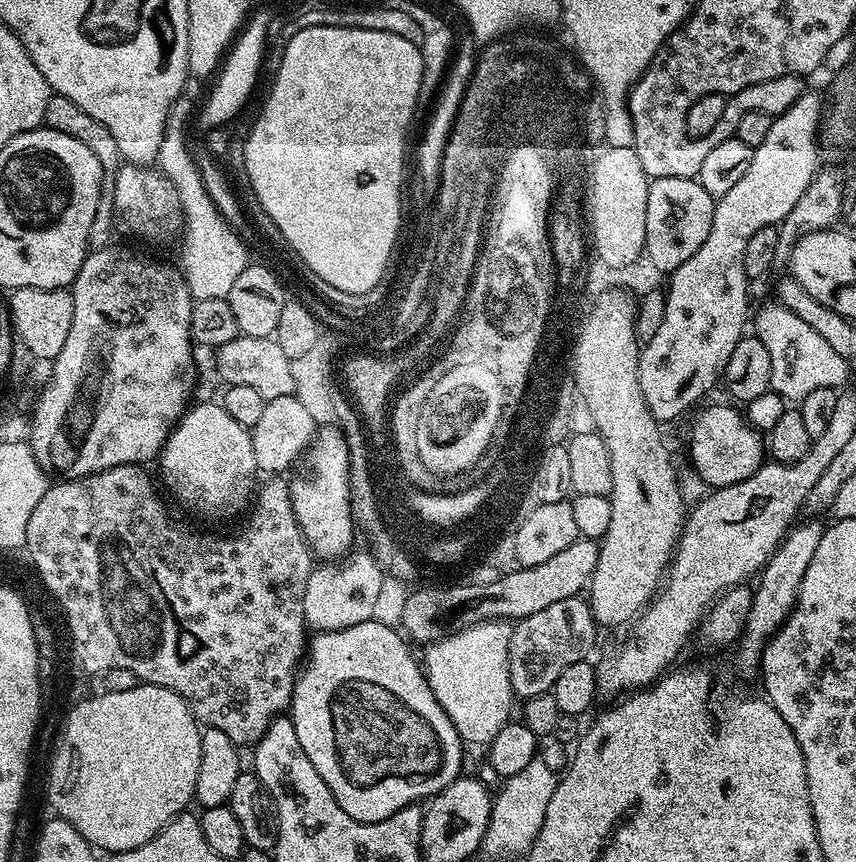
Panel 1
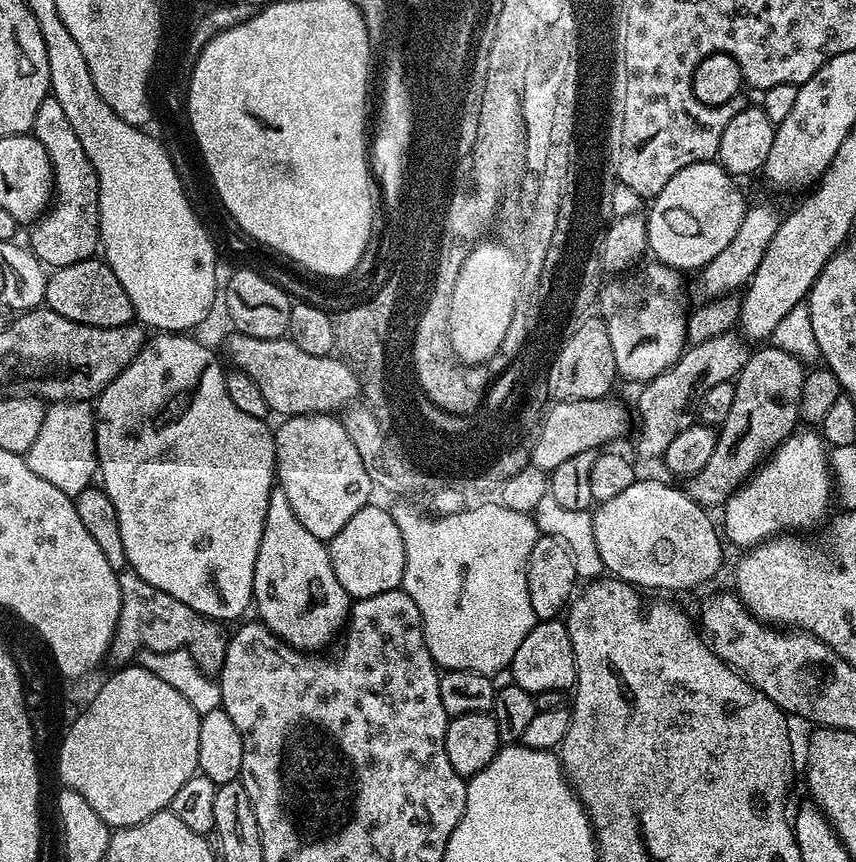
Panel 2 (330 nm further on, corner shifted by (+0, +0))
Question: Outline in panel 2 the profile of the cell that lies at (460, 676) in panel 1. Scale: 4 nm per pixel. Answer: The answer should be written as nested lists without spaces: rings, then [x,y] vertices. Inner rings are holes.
[[[489,502],[485,508],[475,511],[463,511],[458,514],[446,514],[445,516],[433,516],[425,514],[419,507],[410,508],[402,506],[392,511],[394,522],[400,528],[402,542],[404,543],[404,582],[402,591],[410,598],[414,598],[414,606],[418,606],[418,614],[422,618],[426,646],[432,655],[432,661],[440,670],[474,670],[481,672],[483,676],[492,676],[509,667],[518,654],[518,646],[522,646],[522,638],[530,634],[530,630],[538,623],[534,614],[534,606],[530,606],[530,594],[528,593],[528,559],[530,550],[534,550],[534,542],[537,538],[536,522],[529,513],[518,510],[506,510],[498,502]]]

